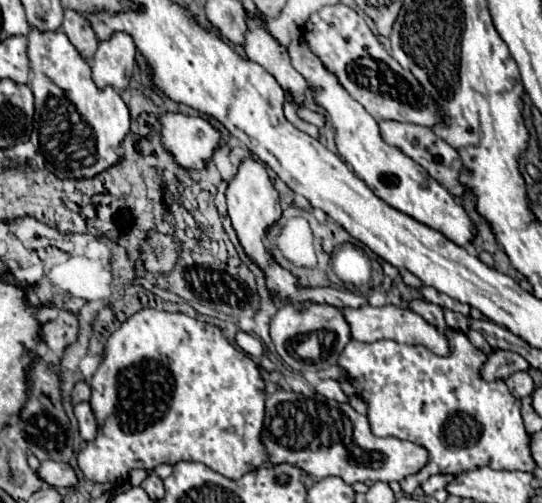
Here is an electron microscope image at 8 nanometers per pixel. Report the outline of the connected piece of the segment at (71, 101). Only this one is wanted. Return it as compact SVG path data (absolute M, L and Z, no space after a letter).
M30 27L28 33L28 59L30 59L30 87L36 97L36 113L34 113L34 131L38 133L38 153L44 157L44 165L48 171L58 175L60 179L74 177L90 177L106 167L118 163L120 143L130 131L130 111L122 101L120 93L114 87L98 89L90 77L90 65L82 57L82 53L70 43L64 31L40 31Z

